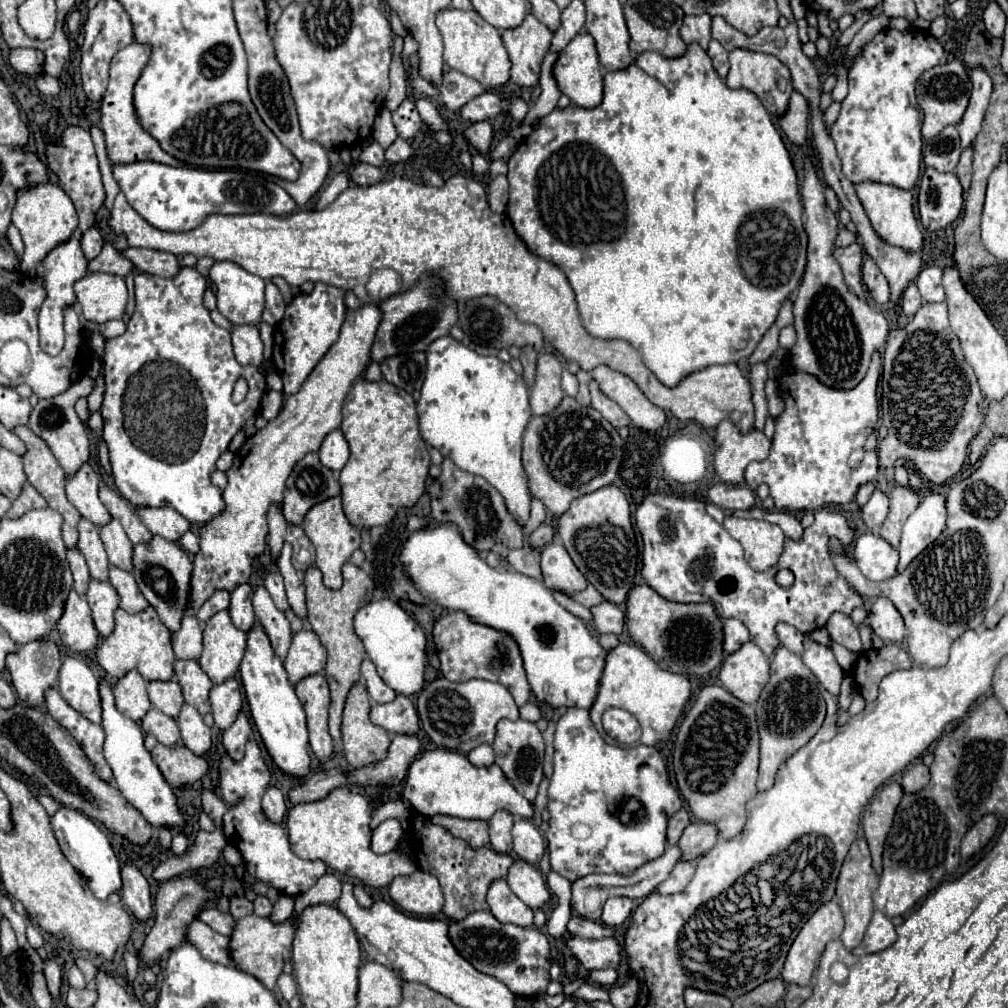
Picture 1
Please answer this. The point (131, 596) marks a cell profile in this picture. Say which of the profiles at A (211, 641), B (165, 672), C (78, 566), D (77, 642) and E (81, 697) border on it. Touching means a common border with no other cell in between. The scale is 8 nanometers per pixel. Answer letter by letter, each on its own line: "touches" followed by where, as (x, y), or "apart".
A: apart
B: touches (131, 612)
C: apart
D: apart
E: apart

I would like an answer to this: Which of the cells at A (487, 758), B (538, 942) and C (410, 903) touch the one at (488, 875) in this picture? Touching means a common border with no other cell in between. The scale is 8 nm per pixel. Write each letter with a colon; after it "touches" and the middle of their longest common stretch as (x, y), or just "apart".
A: apart
B: touches (468, 915)
C: touches (439, 885)

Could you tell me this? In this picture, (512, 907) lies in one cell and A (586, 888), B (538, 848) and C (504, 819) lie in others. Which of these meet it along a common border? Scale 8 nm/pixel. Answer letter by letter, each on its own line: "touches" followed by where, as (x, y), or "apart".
A: apart
B: apart
C: apart

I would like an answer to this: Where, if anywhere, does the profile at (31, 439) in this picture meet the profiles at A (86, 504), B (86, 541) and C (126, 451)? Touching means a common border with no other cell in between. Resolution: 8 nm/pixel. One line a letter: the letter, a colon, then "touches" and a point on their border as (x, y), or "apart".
A: touches (68, 499)
B: touches (77, 532)
C: apart

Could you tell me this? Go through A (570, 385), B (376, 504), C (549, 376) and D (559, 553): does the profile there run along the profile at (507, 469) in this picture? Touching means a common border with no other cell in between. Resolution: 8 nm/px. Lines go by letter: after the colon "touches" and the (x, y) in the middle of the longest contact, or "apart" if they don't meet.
A: apart
B: touches (418, 424)
C: touches (529, 402)
D: apart

